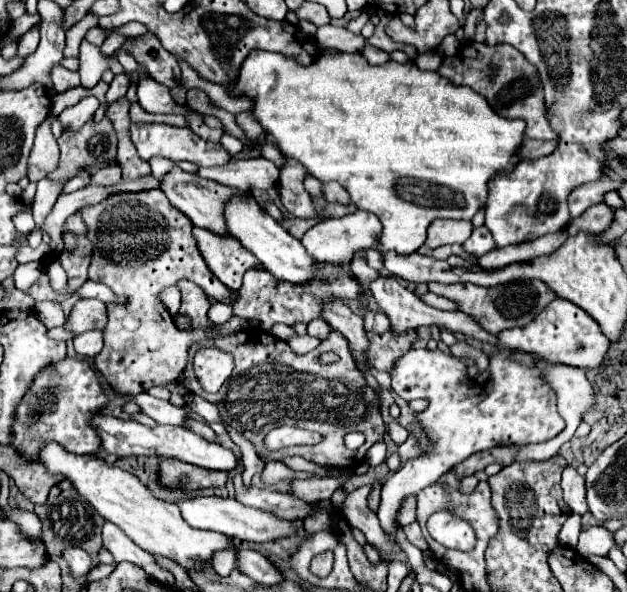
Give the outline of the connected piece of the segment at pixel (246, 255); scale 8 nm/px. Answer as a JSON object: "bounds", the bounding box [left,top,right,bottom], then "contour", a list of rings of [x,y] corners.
{"bounds":[193,229,265,291],"contour":[[[193,229],[199,251],[209,271],[229,289],[237,291],[243,285],[243,275],[249,269],[265,269],[255,255],[251,255],[239,241],[231,237],[211,235],[203,229]]]}

